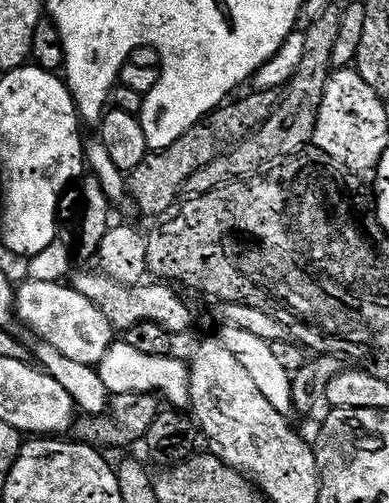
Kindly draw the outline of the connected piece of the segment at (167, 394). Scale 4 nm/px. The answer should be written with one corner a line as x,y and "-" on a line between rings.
115,342
111,344
109,350
104,354
104,358
96,367
104,386
114,396
123,396
129,392
148,392
157,394
165,403
167,400
170,403
167,405
171,409
186,410
191,407
190,369
186,360
174,359
173,355
149,356
148,354
140,354
140,350
135,350
125,342

